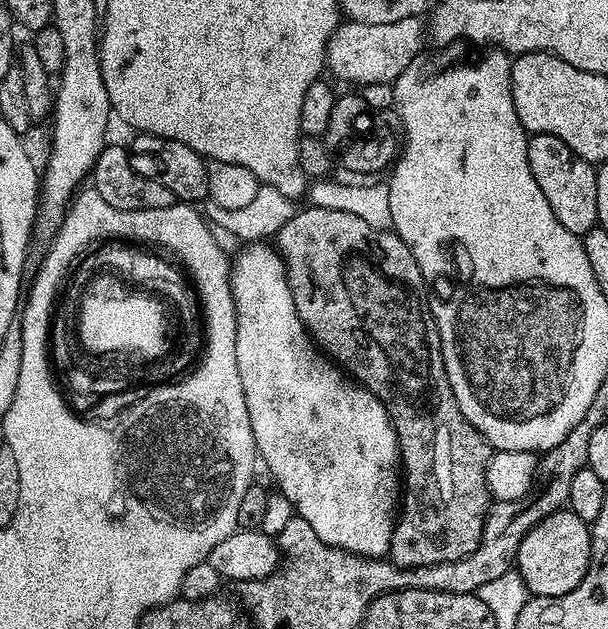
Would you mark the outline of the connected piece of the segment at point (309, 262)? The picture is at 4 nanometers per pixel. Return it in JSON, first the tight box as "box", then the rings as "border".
{"box":[273,205,493,567],"border":[[[310,205],[305,209],[296,210],[292,217],[273,237],[274,246],[283,259],[287,270],[289,289],[293,293],[293,305],[297,305],[297,317],[305,325],[305,329],[315,340],[316,347],[334,361],[350,378],[368,387],[383,403],[382,410],[389,413],[392,425],[395,426],[395,435],[399,438],[399,454],[401,467],[405,472],[405,486],[401,491],[401,510],[398,512],[395,528],[391,534],[391,549],[389,558],[398,567],[424,567],[425,565],[441,565],[449,561],[457,561],[469,557],[477,549],[483,536],[488,510],[493,502],[490,491],[487,490],[487,466],[493,454],[493,448],[486,437],[463,416],[457,405],[457,397],[453,397],[453,389],[449,385],[449,377],[445,373],[443,350],[439,340],[439,330],[435,324],[435,313],[429,299],[429,284],[423,278],[421,269],[413,257],[413,253],[401,241],[394,230],[378,231],[373,229],[361,217],[353,217],[353,213],[341,213],[337,209],[321,209]]]}

